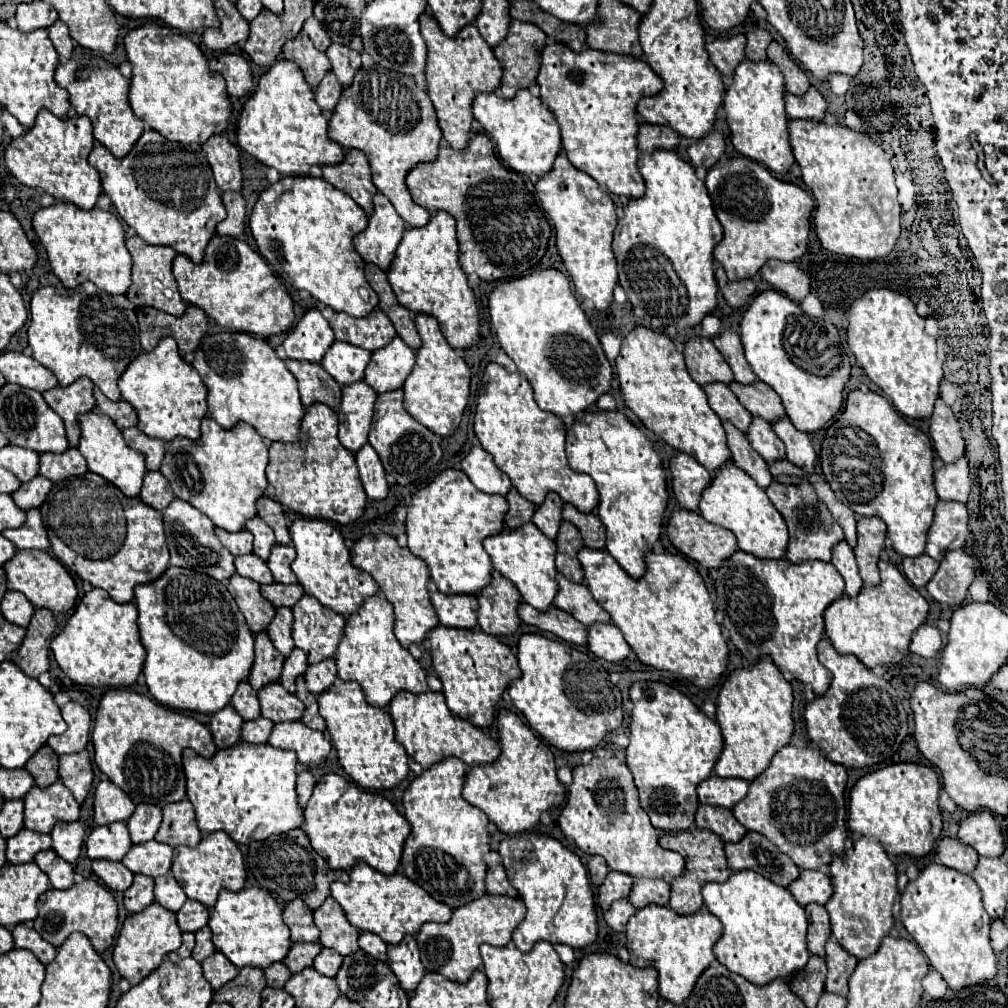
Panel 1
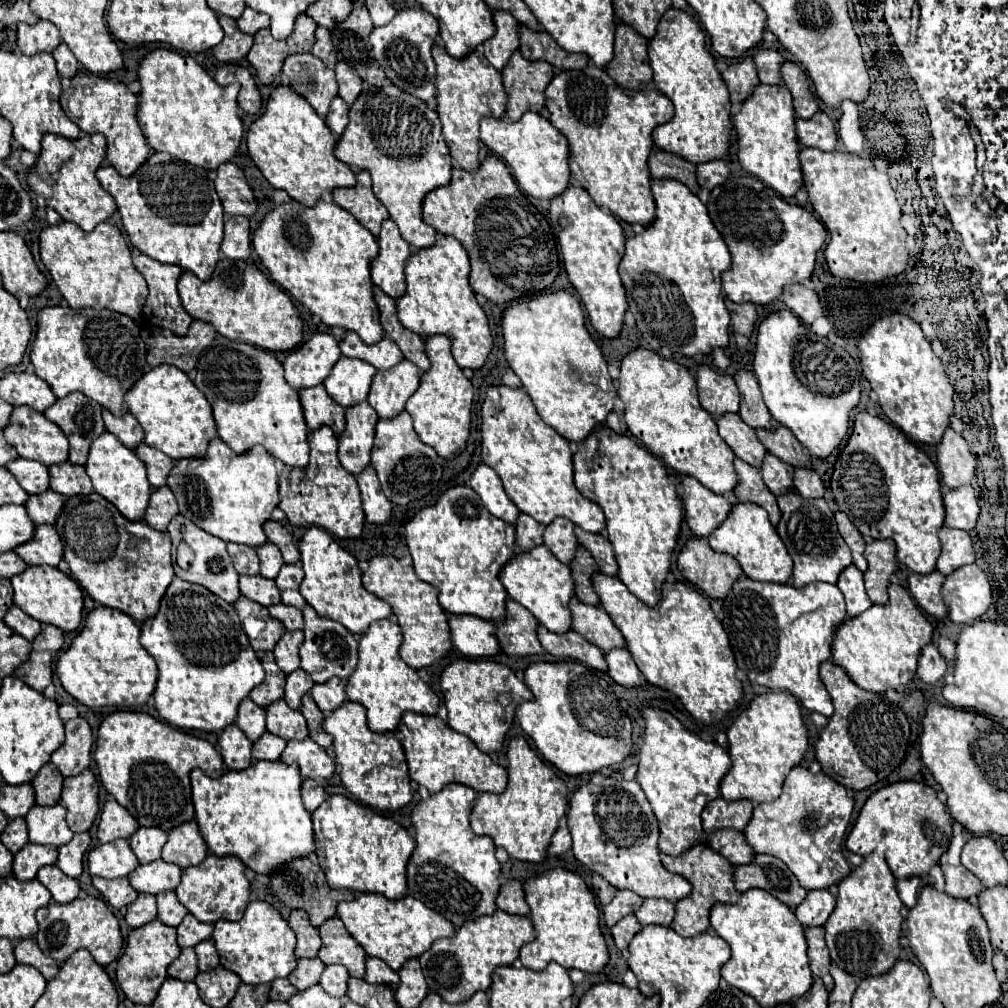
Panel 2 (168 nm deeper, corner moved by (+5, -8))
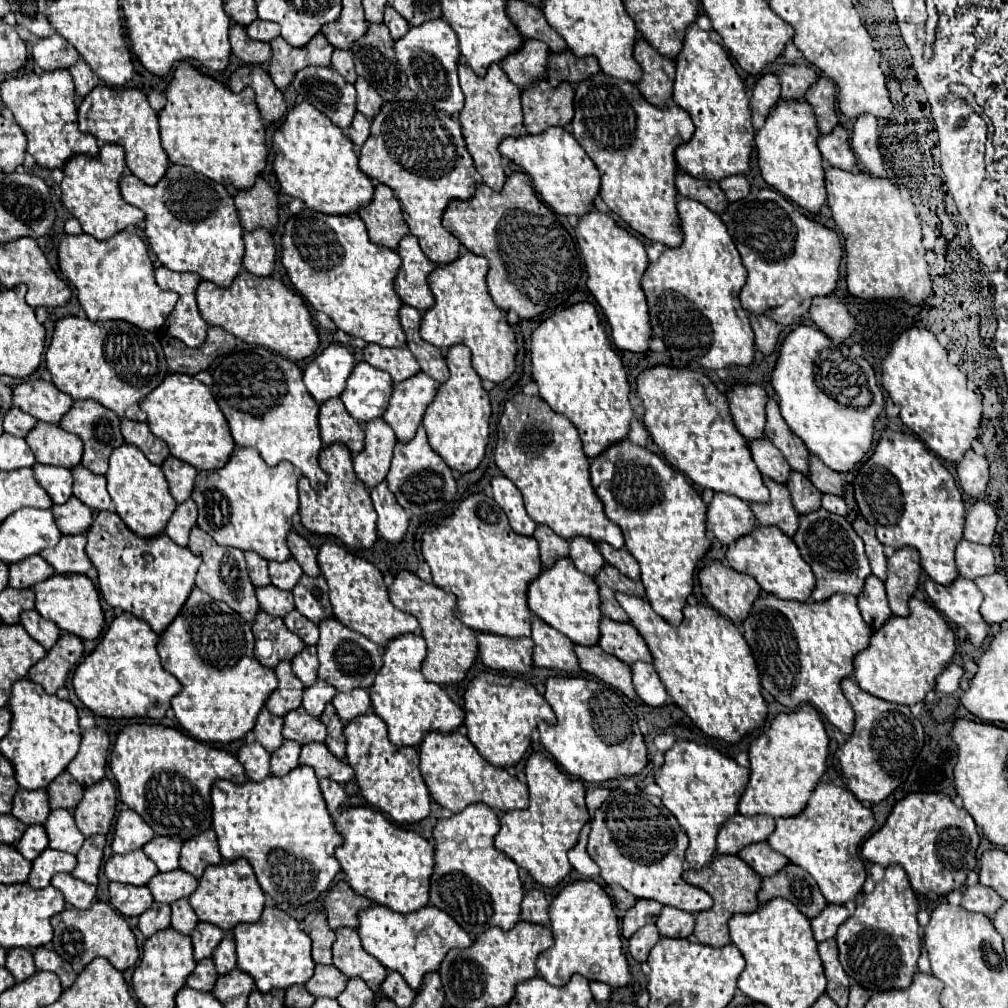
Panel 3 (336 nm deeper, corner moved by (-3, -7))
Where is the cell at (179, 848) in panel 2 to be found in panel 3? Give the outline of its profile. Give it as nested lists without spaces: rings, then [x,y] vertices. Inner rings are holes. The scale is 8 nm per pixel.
[[[205,830],[197,838],[189,838],[181,846],[181,858],[179,866],[193,874],[195,878],[201,878],[203,870],[211,864],[219,864],[223,858],[217,848],[217,836],[213,830]]]

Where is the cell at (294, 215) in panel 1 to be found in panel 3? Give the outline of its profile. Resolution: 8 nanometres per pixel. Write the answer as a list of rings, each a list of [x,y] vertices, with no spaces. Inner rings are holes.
[[[305,208],[305,212],[291,216],[281,236],[281,262],[295,290],[315,310],[325,312],[339,330],[387,348],[405,346],[397,316],[401,300],[393,290],[401,258],[395,250],[369,240],[357,214],[333,216]]]

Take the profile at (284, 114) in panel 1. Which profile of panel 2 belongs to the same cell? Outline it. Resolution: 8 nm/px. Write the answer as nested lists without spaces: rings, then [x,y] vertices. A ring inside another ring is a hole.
[[[289,87],[273,89],[269,101],[265,103],[265,113],[249,127],[247,147],[255,165],[261,169],[263,177],[275,187],[289,193],[291,199],[313,207],[325,193],[337,187],[355,187],[355,173],[341,163],[333,149],[337,139],[325,125],[313,107],[301,95]]]

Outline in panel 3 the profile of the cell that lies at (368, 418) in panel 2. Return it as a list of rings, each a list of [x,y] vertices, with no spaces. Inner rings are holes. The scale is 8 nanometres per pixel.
[[[373,418],[365,426],[365,448],[353,454],[355,474],[367,488],[377,486],[385,480],[393,456],[393,446],[397,442],[391,426],[383,418]]]

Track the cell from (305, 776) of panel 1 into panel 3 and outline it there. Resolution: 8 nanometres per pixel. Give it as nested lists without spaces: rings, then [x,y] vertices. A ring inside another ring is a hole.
[[[321,778],[321,780],[319,780],[319,786],[321,786],[323,798],[325,798],[325,802],[327,802],[329,814],[335,816],[337,810],[339,810],[339,806],[341,806],[341,804],[345,802],[345,798],[347,798],[343,786],[337,784],[337,782],[333,782],[333,780],[329,780],[329,778]]]

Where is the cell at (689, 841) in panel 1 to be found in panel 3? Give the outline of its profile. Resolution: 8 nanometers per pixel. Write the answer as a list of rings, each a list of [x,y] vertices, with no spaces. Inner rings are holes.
[[[719,854],[717,858],[713,858],[713,862],[709,862],[709,866],[701,872],[695,870],[687,870],[683,874],[685,882],[703,888],[711,898],[713,898],[713,906],[709,910],[705,910],[705,914],[697,914],[695,916],[695,930],[693,936],[697,938],[697,942],[713,946],[713,948],[721,948],[725,944],[731,942],[729,938],[729,930],[727,930],[727,920],[737,914],[737,912],[755,912],[757,910],[757,890],[761,886],[761,876],[757,872],[753,872],[739,856],[731,856],[731,854]]]

